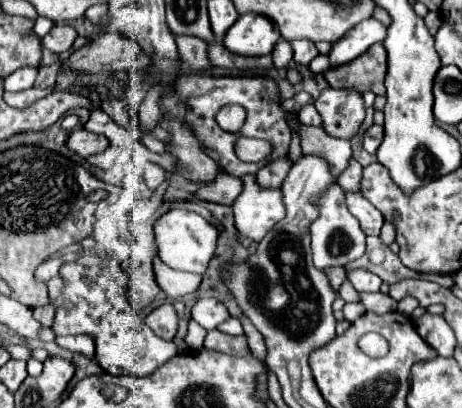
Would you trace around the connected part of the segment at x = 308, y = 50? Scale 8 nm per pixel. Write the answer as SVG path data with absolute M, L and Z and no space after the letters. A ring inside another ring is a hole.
M294 40L294 42L290 42L290 46L294 50L294 62L302 64L302 66L310 64L310 60L318 54L312 40Z

